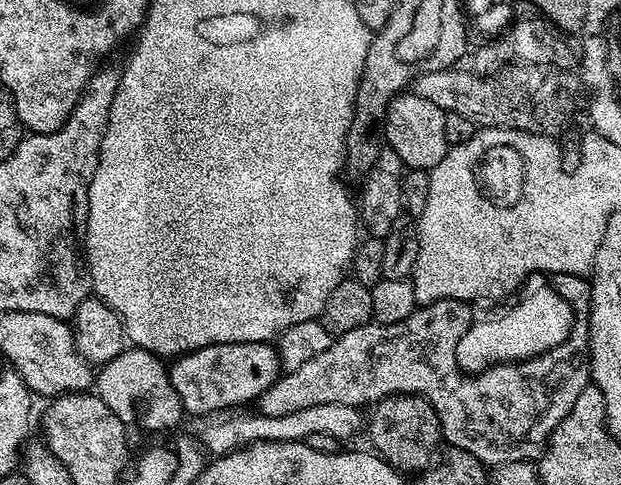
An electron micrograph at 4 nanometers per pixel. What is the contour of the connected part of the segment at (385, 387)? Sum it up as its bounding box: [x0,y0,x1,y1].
[257,275,592,467]

